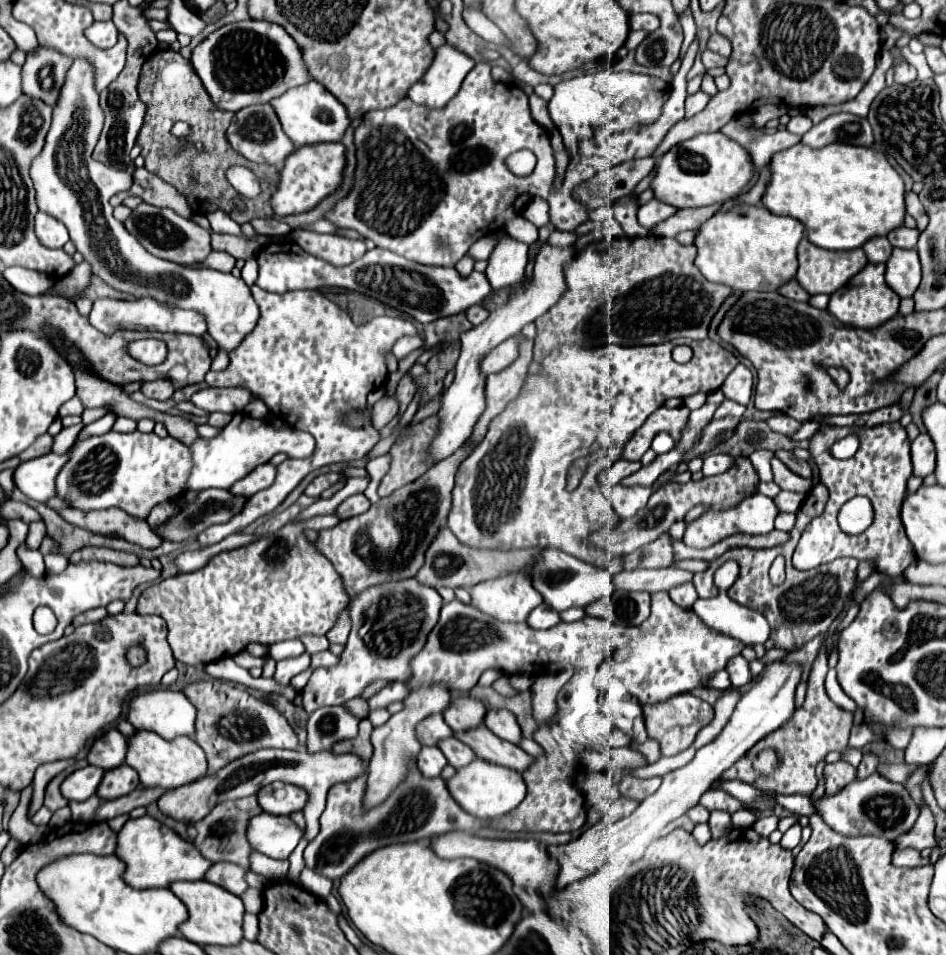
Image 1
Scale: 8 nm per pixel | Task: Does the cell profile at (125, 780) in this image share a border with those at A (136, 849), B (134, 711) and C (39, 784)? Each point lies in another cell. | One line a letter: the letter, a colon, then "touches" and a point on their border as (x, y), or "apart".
A: apart
B: apart
C: apart

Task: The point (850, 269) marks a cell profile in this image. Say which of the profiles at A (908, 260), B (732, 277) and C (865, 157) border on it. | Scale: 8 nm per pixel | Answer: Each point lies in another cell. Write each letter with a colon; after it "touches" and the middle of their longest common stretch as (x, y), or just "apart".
A: apart
B: touches (797, 258)
C: touches (829, 248)

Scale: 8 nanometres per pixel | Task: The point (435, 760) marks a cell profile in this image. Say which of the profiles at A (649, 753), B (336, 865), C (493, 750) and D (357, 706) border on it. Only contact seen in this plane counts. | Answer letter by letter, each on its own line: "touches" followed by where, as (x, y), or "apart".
A: apart
B: touches (424, 774)
C: apart
D: apart

